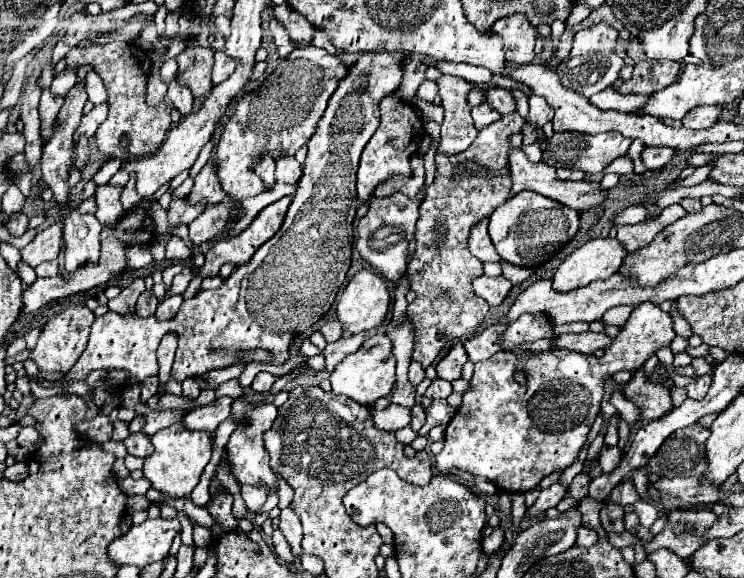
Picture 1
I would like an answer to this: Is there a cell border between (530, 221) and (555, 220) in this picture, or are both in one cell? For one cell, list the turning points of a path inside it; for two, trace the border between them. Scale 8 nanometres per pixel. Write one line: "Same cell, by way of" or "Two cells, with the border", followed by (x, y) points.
Same cell, by way of (542, 215)

